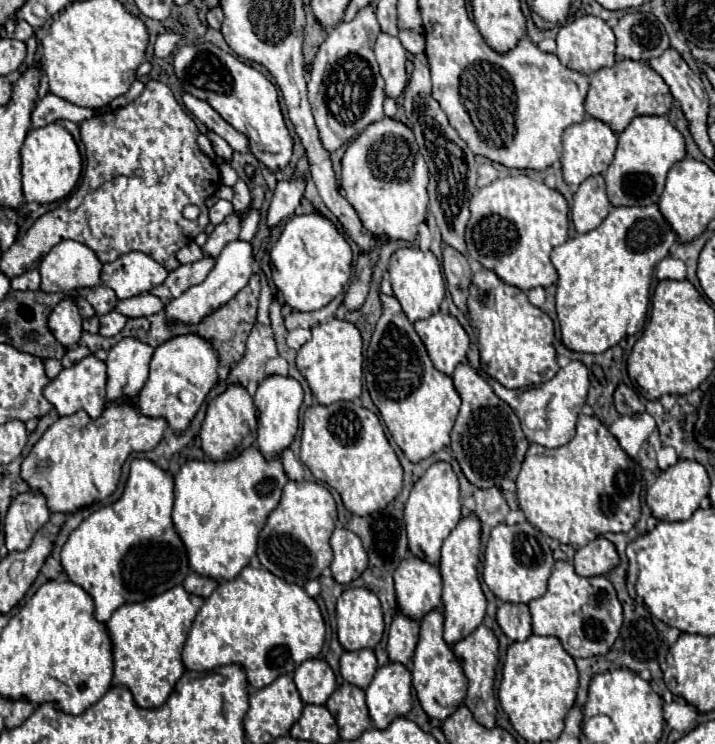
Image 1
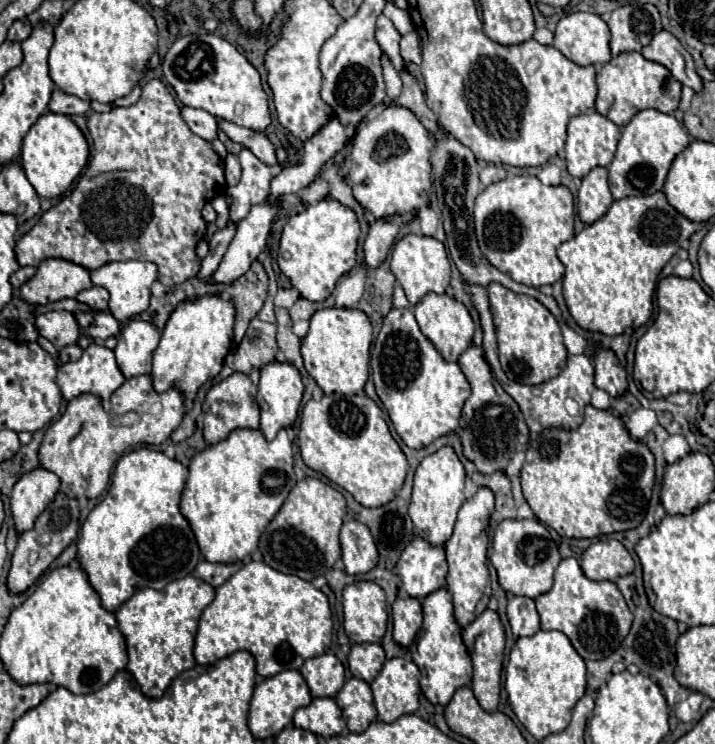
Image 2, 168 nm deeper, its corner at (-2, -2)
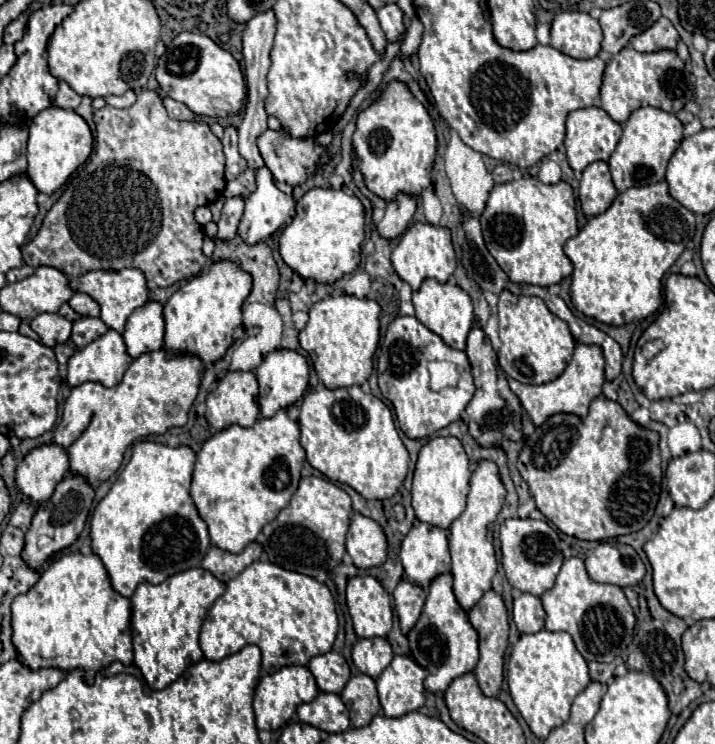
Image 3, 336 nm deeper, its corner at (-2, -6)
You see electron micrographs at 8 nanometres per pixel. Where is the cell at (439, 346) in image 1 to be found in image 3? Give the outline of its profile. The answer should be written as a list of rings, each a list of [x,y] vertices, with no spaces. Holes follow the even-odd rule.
[[[424,279],[420,289],[412,297],[416,317],[434,333],[438,333],[450,347],[464,349],[468,331],[474,325],[474,311],[472,311],[472,299],[470,295],[452,283],[440,283],[436,279]]]

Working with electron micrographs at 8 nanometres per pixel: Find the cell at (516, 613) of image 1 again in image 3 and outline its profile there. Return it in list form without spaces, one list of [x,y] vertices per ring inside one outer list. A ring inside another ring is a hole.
[[[520,593],[514,599],[514,623],[520,633],[536,633],[544,629],[544,607],[540,597],[530,595],[530,593]]]

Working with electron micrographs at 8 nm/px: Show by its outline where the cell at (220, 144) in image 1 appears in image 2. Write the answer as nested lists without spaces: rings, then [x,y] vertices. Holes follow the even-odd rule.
[[[182,107],[182,117],[188,123],[188,127],[200,135],[202,139],[206,139],[208,143],[212,143],[214,139],[218,139],[218,125],[216,125],[216,117],[210,115],[204,109],[194,109],[194,107]]]

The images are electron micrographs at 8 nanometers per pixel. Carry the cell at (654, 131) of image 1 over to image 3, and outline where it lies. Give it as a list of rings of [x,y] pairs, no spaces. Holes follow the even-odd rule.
[[[640,107],[636,109],[630,119],[624,123],[622,139],[618,141],[618,147],[610,155],[610,173],[612,181],[618,191],[626,191],[630,187],[644,187],[652,185],[664,179],[668,159],[678,149],[682,135],[682,123],[674,113],[666,113],[658,107]]]

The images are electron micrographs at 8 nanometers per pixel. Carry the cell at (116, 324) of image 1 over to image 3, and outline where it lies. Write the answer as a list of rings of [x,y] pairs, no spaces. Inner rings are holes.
[[[80,317],[80,319],[74,321],[70,341],[72,341],[78,349],[82,349],[82,347],[86,347],[90,341],[94,341],[96,337],[104,335],[104,331],[108,331],[108,325],[106,325],[102,319]]]

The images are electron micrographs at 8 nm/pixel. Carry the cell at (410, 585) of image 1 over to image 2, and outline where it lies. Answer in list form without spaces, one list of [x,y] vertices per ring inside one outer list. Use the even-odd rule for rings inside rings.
[[[416,537],[400,555],[396,573],[404,591],[414,599],[426,599],[430,593],[446,587],[448,565],[442,547],[432,547]]]

